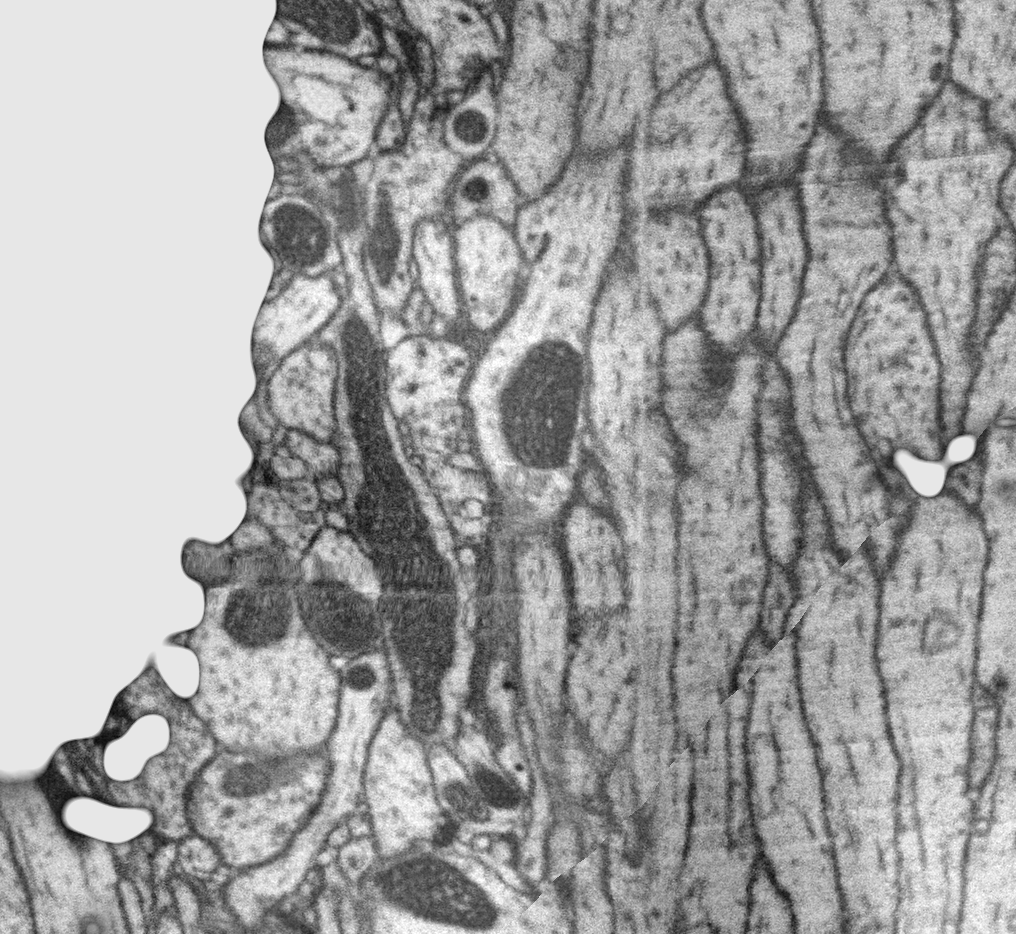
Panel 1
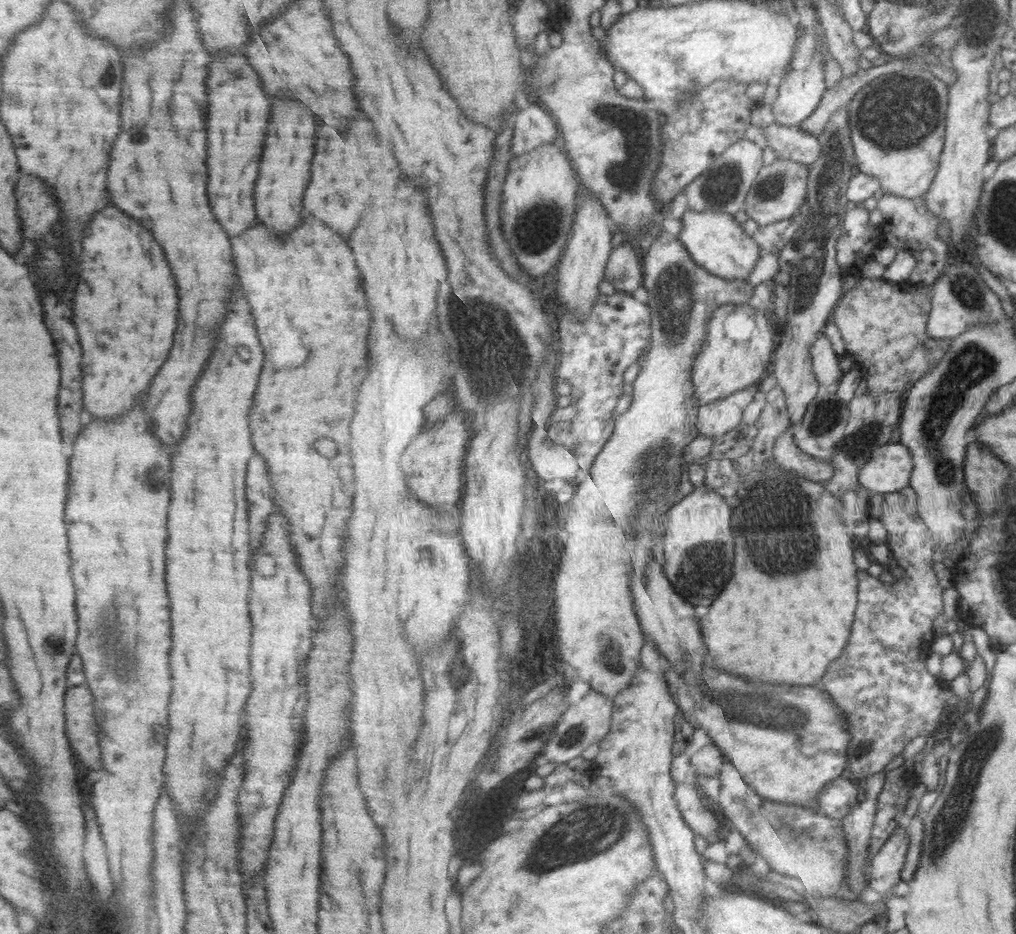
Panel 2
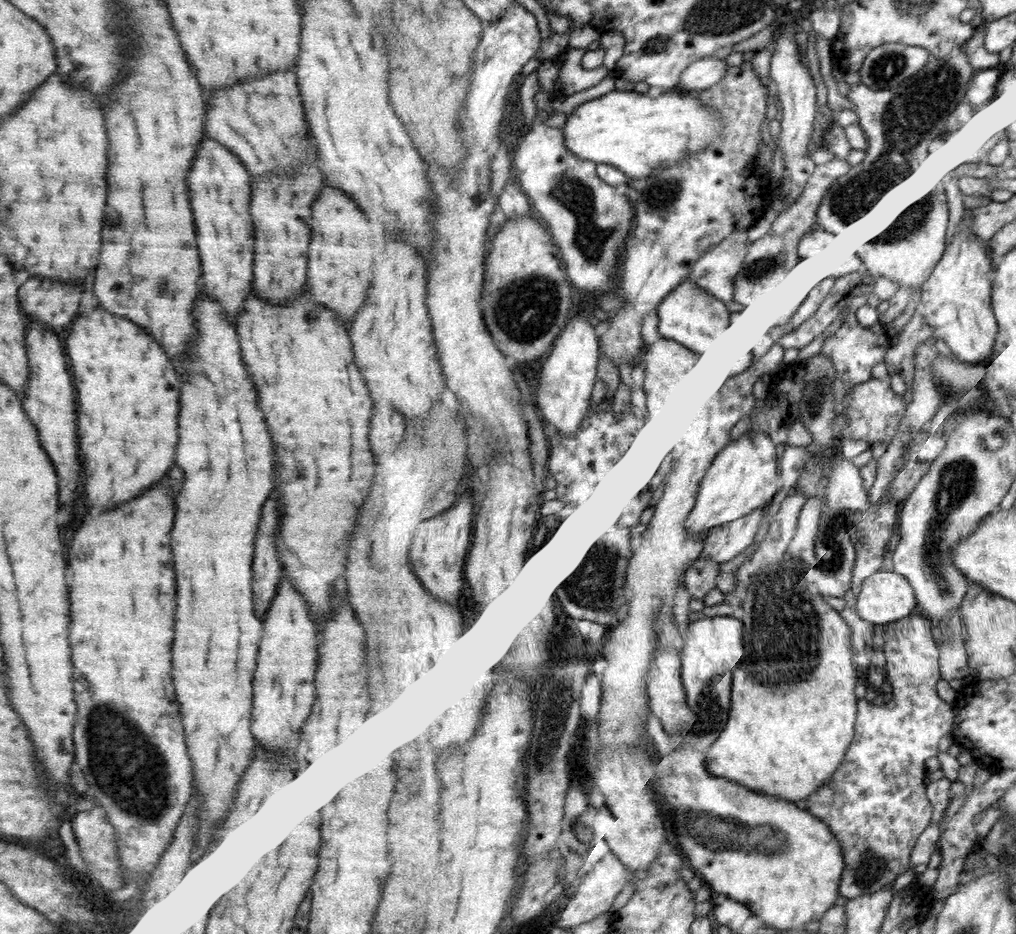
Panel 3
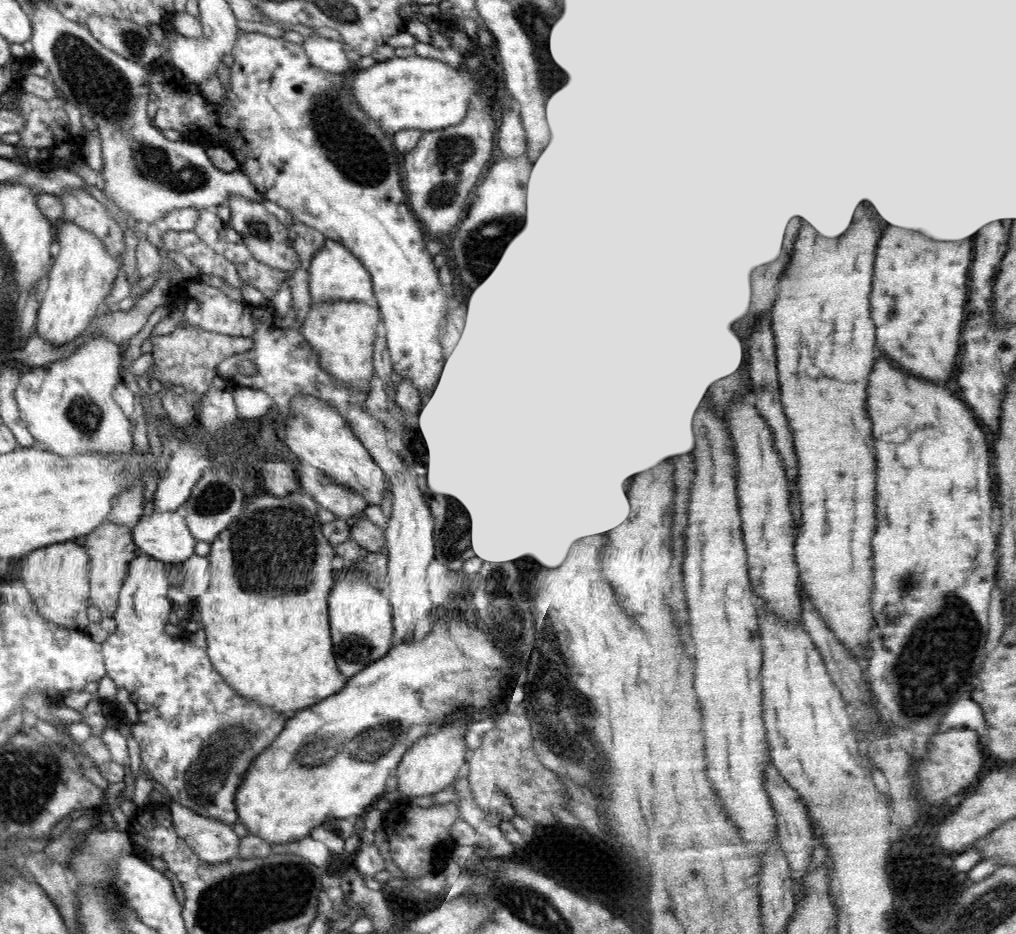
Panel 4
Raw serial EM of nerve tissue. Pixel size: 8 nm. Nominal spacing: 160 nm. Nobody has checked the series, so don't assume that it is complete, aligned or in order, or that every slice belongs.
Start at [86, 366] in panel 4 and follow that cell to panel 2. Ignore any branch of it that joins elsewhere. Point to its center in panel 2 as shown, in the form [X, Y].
[939, 408]

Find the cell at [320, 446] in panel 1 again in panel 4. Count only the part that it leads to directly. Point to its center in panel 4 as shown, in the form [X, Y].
[345, 503]

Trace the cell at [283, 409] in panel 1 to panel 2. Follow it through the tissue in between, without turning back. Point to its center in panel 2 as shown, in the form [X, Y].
[739, 348]

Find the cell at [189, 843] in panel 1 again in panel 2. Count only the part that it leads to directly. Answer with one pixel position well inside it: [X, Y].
[839, 798]

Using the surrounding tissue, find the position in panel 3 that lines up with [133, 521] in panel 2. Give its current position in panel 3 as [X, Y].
[143, 643]

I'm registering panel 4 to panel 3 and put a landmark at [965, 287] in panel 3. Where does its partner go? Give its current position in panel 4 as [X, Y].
[74, 252]

